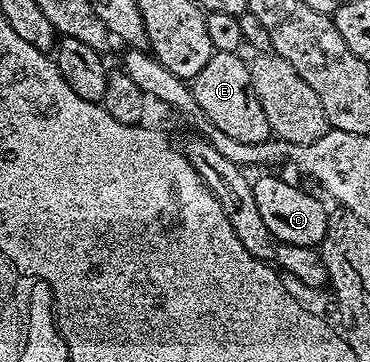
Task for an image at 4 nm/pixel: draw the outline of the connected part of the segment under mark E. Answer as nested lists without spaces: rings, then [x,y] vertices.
[[[214,52],[213,57],[199,71],[199,75],[192,78],[191,88],[193,98],[203,107],[207,119],[223,131],[223,135],[231,135],[239,143],[263,143],[270,140],[271,134],[267,115],[263,115],[263,107],[259,99],[253,94],[249,65],[237,59],[234,53]]]

